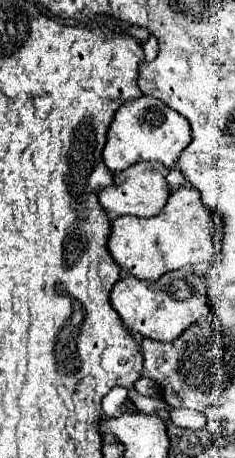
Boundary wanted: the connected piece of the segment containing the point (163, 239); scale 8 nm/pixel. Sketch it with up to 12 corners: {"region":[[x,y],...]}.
{"region":[[181,186],[153,218],[119,216],[107,242],[131,276],[219,260],[219,216]]}

